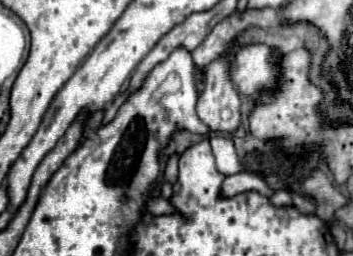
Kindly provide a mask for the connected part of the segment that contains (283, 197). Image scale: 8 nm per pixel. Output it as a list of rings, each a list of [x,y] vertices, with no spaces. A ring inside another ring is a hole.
[[[277,189],[277,191],[269,197],[269,201],[271,201],[275,207],[289,207],[289,205],[293,205],[293,197],[291,197],[291,193],[285,191],[285,189]]]

